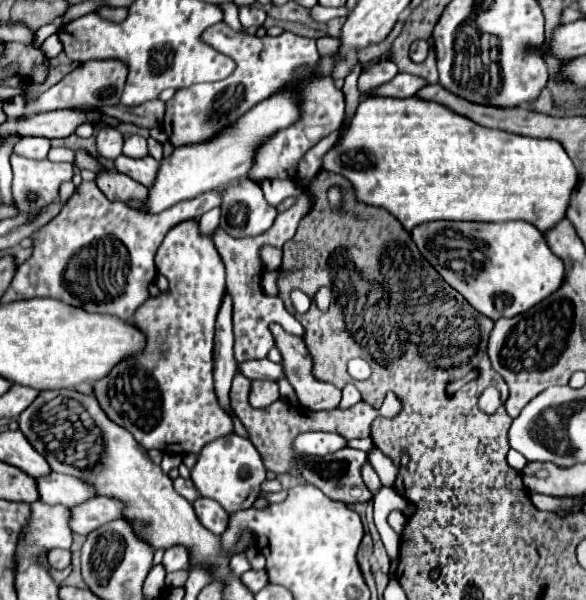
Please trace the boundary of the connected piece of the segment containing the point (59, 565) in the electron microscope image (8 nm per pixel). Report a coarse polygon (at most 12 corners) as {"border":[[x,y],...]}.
{"border":[[50,549],[48,563],[58,570],[70,565],[70,551]]}

